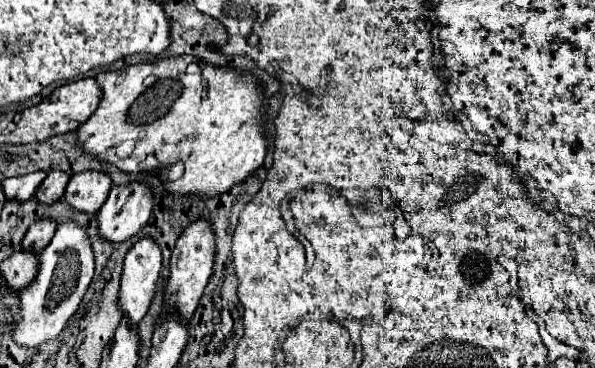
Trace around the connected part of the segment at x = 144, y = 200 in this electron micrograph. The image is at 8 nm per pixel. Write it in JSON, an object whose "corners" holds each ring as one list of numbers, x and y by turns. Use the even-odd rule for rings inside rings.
{"corners":[[132,182,128,186,112,186,108,200,96,216,102,240,118,244,138,234,150,218,152,202,152,192,144,184]]}

